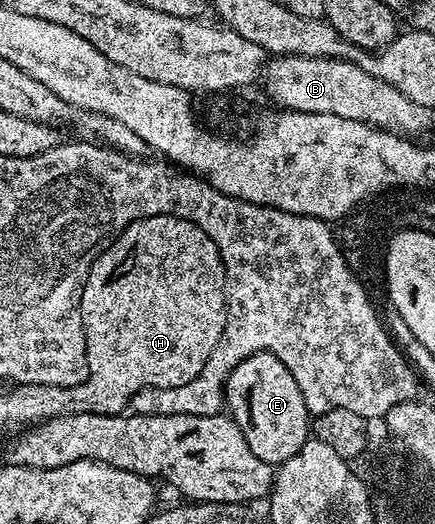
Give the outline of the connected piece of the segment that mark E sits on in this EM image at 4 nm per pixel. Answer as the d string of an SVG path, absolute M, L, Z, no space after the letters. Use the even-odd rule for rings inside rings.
M256 353L235 366L225 382L225 405L229 415L242 429L243 438L254 456L273 466L279 466L297 455L310 440L312 416L305 406L305 397L294 376L290 375L290 370L273 354Z

